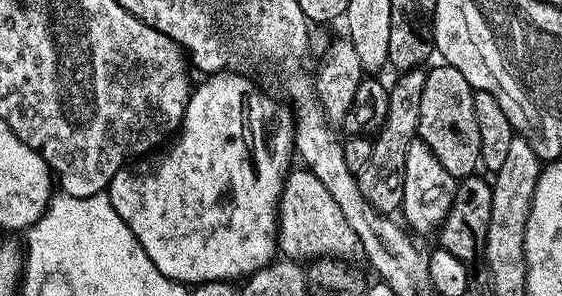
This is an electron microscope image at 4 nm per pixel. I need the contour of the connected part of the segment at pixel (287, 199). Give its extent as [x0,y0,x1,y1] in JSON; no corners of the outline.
[278,168,361,260]

